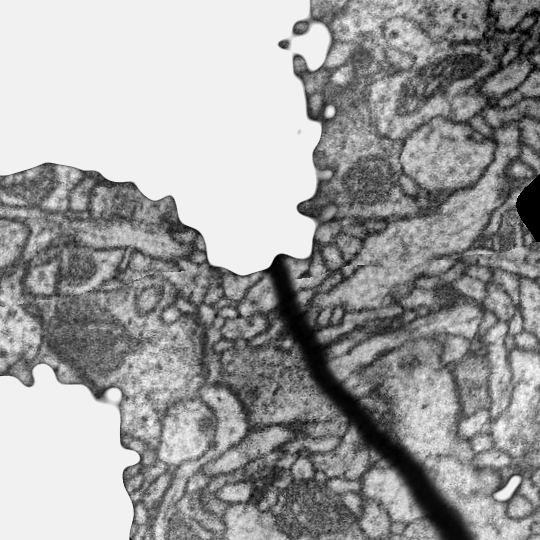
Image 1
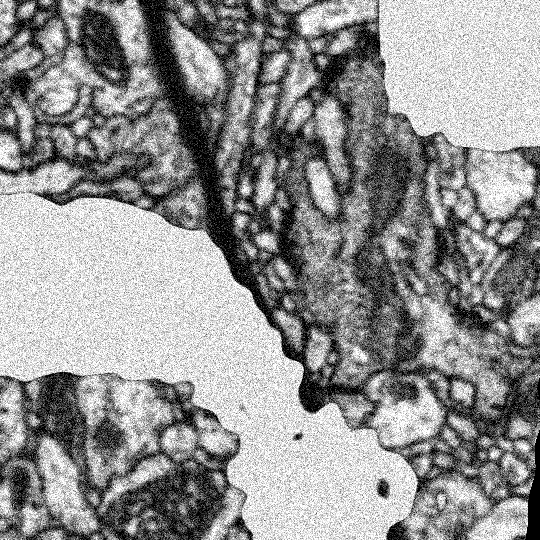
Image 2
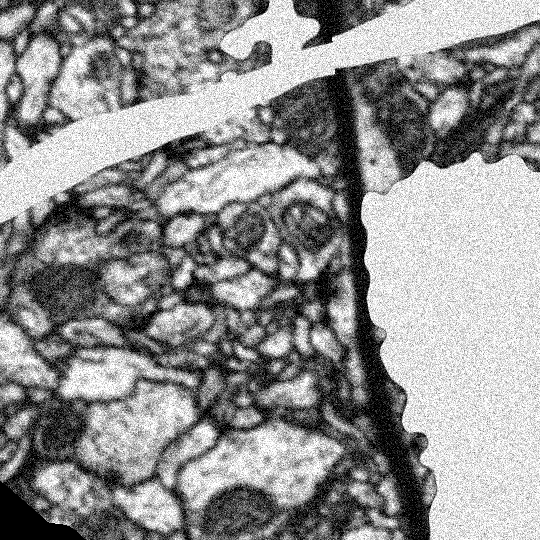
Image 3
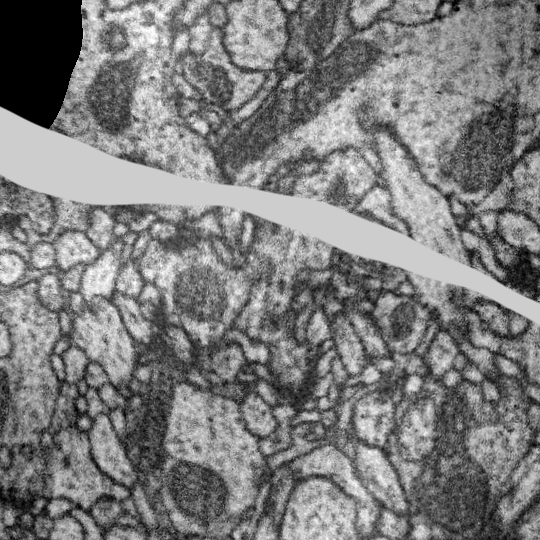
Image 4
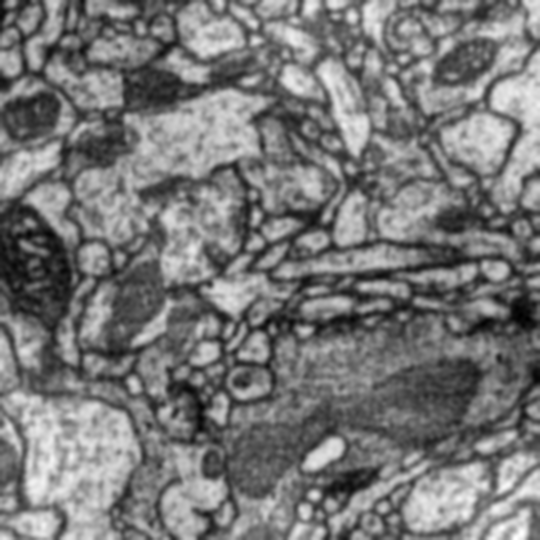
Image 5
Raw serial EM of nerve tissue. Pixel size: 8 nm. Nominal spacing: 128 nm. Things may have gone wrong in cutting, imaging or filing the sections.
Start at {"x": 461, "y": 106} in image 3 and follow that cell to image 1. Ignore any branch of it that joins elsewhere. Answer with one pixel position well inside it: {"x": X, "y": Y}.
{"x": 539, "y": 315}

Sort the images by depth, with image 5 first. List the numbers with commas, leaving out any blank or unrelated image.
5, 2, 1, 4, 3

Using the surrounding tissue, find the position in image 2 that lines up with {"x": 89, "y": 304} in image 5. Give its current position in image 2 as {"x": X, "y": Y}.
{"x": 221, "y": 458}

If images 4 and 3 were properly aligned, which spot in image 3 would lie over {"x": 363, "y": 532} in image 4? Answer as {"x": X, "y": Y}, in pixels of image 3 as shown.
{"x": 97, "y": 386}

